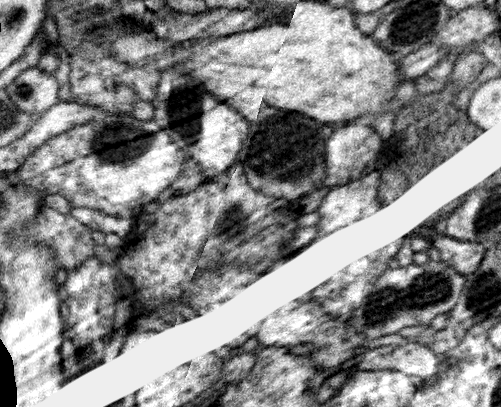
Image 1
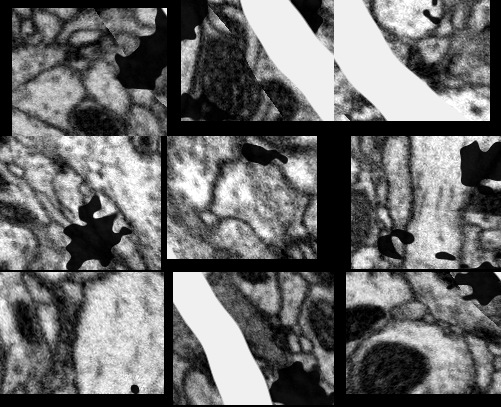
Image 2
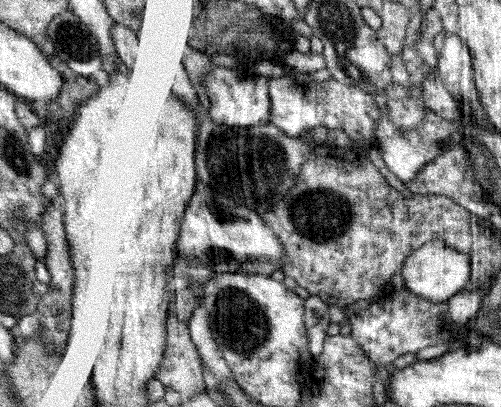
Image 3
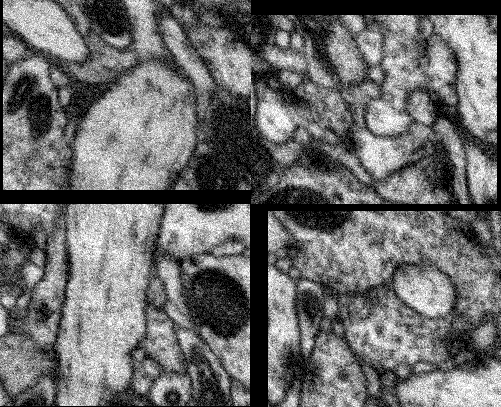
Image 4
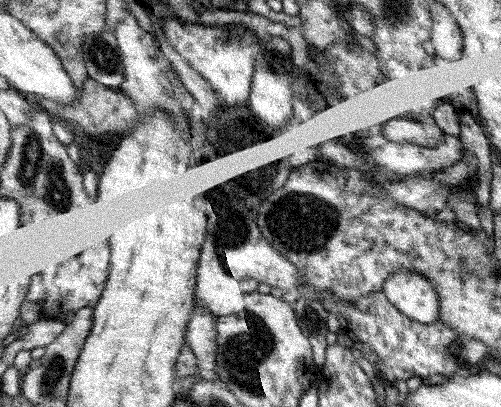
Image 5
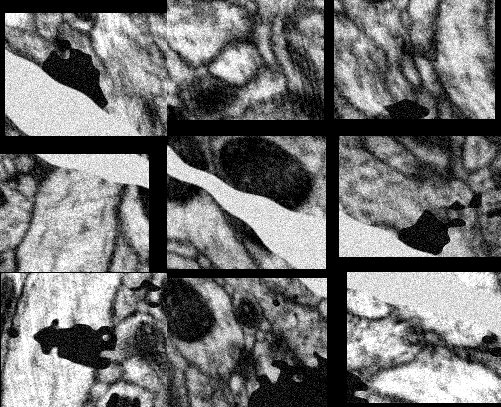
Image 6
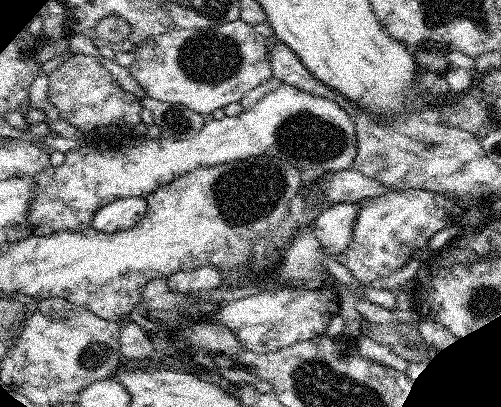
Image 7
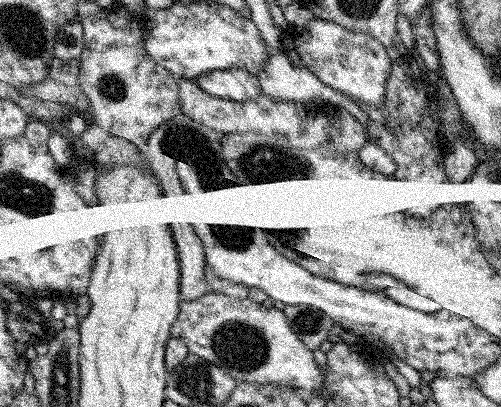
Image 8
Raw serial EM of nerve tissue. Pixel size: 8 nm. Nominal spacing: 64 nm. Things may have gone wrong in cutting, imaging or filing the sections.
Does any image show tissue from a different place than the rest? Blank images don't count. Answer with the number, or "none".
none

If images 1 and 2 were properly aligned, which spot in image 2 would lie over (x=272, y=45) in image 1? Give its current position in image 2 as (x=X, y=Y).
(x=96, y=350)

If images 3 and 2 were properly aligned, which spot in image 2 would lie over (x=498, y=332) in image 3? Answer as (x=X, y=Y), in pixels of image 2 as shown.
(x=475, y=74)

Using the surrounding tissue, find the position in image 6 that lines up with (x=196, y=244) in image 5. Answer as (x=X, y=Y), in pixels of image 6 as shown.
(x=122, y=191)

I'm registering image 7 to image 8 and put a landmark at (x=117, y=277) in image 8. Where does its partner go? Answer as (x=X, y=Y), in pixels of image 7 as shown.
(x=346, y=17)

